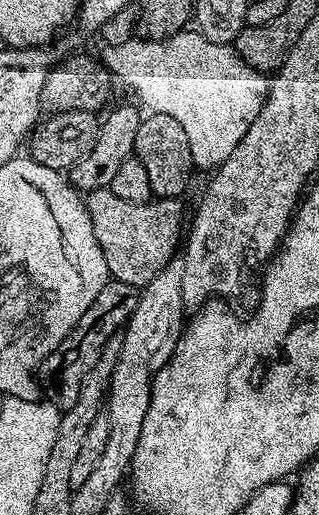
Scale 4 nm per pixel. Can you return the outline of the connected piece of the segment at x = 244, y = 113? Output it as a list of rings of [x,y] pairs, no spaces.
[[[196,30],[177,32],[168,40],[134,38],[119,42],[119,46],[108,46],[104,51],[105,67],[120,83],[122,80],[127,87],[133,88],[134,94],[141,99],[142,109],[149,108],[145,110],[167,114],[175,118],[179,126],[183,126],[191,146],[191,158],[198,169],[215,170],[227,162],[227,158],[231,158],[231,150],[239,146],[243,134],[247,134],[251,122],[255,122],[269,94],[270,77],[266,73],[249,67],[230,45],[211,42]]]

